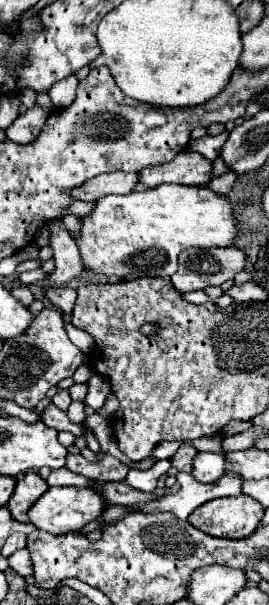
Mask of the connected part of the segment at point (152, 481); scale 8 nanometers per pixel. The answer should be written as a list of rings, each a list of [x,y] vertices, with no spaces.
[[[170,460],[157,461],[147,471],[139,471],[139,469],[129,469],[127,477],[125,477],[125,483],[133,489],[137,489],[145,492],[154,492],[157,487],[159,478],[168,472],[171,467]]]

